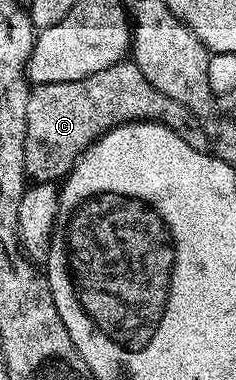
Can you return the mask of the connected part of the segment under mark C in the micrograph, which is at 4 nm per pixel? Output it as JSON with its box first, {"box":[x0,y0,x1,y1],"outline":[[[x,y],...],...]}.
{"box":[23,62,211,182],"outline":[[[122,62],[115,66],[107,66],[107,70],[99,70],[87,78],[79,78],[75,82],[55,82],[54,84],[38,84],[32,89],[27,98],[25,110],[25,145],[23,146],[23,158],[25,159],[25,174],[33,182],[57,182],[69,175],[77,158],[83,155],[93,141],[98,140],[103,134],[107,134],[112,128],[120,124],[139,124],[152,122],[167,126],[191,150],[209,152],[211,142],[205,137],[204,127],[191,115],[189,109],[184,108],[173,98],[167,98],[167,94],[159,94],[147,78],[139,70],[139,66],[132,62]]]}

